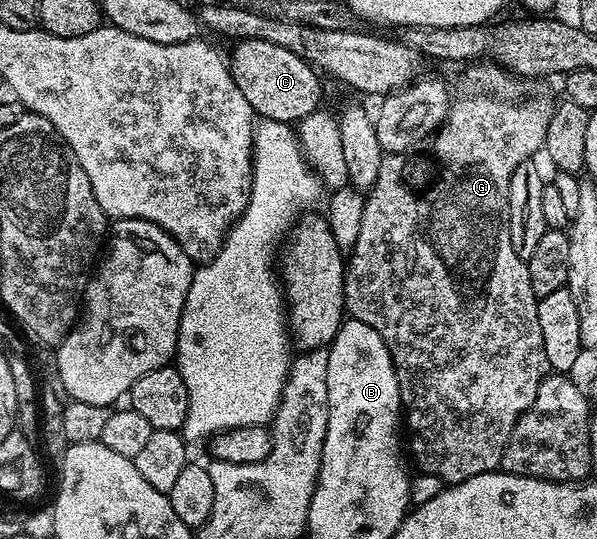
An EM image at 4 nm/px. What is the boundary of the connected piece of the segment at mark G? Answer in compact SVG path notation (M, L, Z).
M472 64L467 67L468 70L460 78L460 83L457 84L456 90L454 86L455 97L451 99L448 107L448 118L441 124L440 129L435 134L427 139L428 147L425 150L412 150L407 152L388 152L385 153L382 160L382 166L378 168L378 180L373 184L371 190L367 191L364 199L364 211L362 212L362 228L358 232L358 244L354 244L354 248L347 255L346 269L344 271L344 308L351 317L362 320L362 324L370 324L370 328L374 328L378 332L378 336L382 336L382 340L386 344L386 348L392 357L392 363L396 369L398 376L398 388L400 389L400 404L402 407L402 418L406 423L406 430L412 433L412 450L410 446L410 454L416 457L416 462L420 465L419 469L426 474L438 476L446 484L453 482L465 482L474 476L482 476L483 474L493 473L499 467L502 460L502 452L506 448L506 444L510 440L510 432L514 432L514 424L526 412L526 408L530 408L530 404L534 404L534 396L538 396L538 388L542 384L544 377L549 374L548 361L546 360L546 348L542 344L542 327L538 325L538 299L534 288L530 288L530 272L528 271L528 263L525 259L518 256L518 252L514 252L514 244L510 244L510 204L508 203L508 189L510 188L510 176L514 176L514 168L518 168L518 164L529 161L532 154L540 154L544 149L544 141L546 140L546 128L550 124L550 116L554 109L554 102L551 102L544 94L532 94L533 83L525 80L510 70L504 69L502 66L495 64Z

